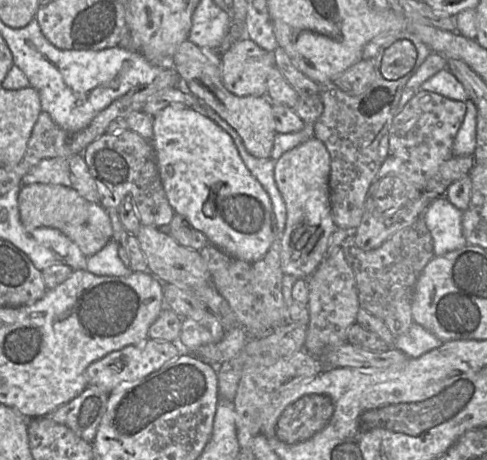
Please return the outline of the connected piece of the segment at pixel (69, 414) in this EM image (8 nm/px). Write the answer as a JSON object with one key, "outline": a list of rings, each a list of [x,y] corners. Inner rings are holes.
{"outline":[[[88,386],[80,395],[78,395],[76,398],[74,398],[70,402],[58,407],[53,412],[51,412],[49,415],[47,415],[47,417],[36,417],[36,418],[50,418],[58,424],[67,426],[77,436],[79,436],[83,440],[87,442],[92,442],[95,437],[97,428],[99,424],[101,423],[101,420],[105,414],[109,395],[110,395],[110,392],[108,392],[105,389],[102,389],[96,386]]]}

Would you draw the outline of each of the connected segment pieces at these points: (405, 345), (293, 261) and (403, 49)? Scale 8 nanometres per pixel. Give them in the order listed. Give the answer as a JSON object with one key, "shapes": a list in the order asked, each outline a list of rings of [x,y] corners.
{"shapes":[[[[414,322],[406,332],[396,336],[393,347],[402,351],[409,358],[417,358],[442,344],[442,340],[422,325]]],[[[315,137],[285,152],[276,160],[274,178],[284,200],[287,220],[280,236],[281,268],[285,274],[308,278],[329,252],[329,239],[337,228],[330,203],[330,155],[325,145]]],[[[398,40],[384,50],[383,62],[375,71],[389,80],[399,79],[414,68],[417,60],[417,50],[408,40]]]]}

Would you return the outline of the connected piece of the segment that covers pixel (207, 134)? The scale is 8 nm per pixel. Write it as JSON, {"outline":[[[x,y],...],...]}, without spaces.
{"outline":[[[172,105],[165,107],[153,115],[153,136],[150,141],[155,151],[157,166],[165,194],[175,214],[182,215],[193,228],[206,235],[210,244],[219,247],[229,255],[248,262],[254,262],[261,259],[275,240],[272,201],[269,194],[245,165],[232,137],[216,122],[209,117],[200,114],[196,110],[185,105]]]}

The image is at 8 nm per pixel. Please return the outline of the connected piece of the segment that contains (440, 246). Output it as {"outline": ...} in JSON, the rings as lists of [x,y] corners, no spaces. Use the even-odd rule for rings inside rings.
{"outline":[[[445,197],[436,198],[421,215],[429,229],[435,257],[467,245],[462,229],[463,211]]]}

